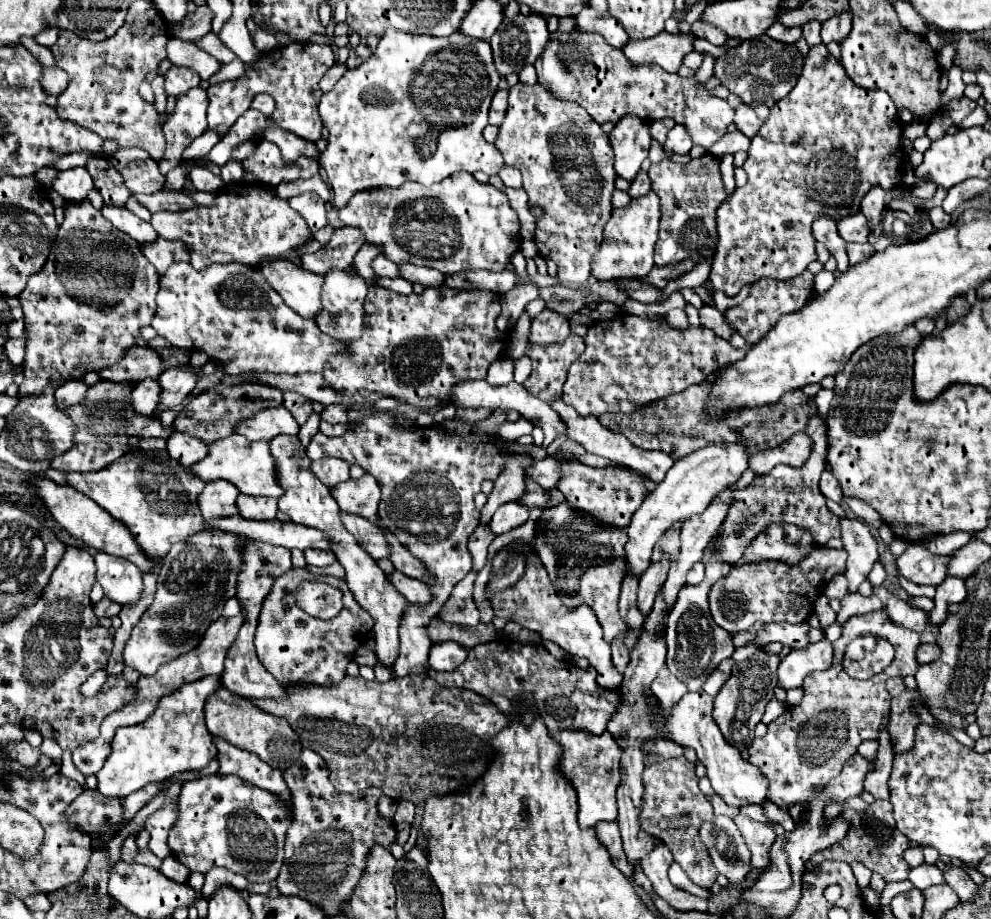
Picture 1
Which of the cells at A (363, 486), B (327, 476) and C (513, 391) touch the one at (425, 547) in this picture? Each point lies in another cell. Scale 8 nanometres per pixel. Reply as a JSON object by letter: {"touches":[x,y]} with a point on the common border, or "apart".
{"A":{"touches":[380,491]},"B":{"touches":[333,457]},"C":{"touches":[499,409]}}

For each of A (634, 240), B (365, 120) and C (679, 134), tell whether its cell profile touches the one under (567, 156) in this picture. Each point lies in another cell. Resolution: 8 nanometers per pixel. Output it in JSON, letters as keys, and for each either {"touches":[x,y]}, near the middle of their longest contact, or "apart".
{"A":{"touches":[599,244]},"B":{"touches":[500,152]},"C":"apart"}

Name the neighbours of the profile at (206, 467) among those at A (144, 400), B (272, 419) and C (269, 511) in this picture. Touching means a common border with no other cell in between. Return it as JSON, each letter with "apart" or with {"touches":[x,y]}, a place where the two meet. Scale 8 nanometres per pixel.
{"A":"apart","B":{"touches":[251,439]},"C":{"touches":[259,496]}}

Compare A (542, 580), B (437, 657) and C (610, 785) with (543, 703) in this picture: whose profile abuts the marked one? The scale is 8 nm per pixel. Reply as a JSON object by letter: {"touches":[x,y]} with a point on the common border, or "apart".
{"A":{"touches":[598,682]},"B":{"touches":[457,666]},"C":{"touches":[582,730]}}

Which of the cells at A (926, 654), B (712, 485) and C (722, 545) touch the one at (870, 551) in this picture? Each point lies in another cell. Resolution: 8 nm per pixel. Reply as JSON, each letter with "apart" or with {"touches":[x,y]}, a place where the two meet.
{"A":"apart","B":"apart","C":{"touches":[840,528]}}

